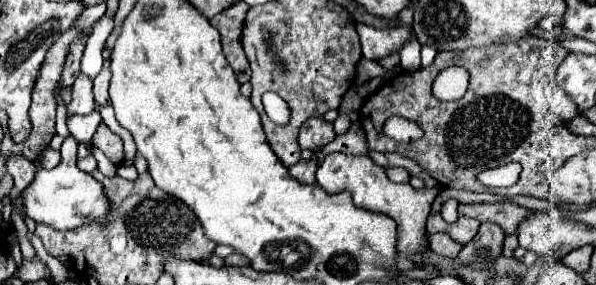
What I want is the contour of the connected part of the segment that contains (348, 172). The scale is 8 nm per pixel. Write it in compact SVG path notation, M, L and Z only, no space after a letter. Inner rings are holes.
M333 152L333 154L325 156L323 164L317 170L317 182L327 192L349 190L353 196L353 202L357 206L371 210L371 212L381 212L381 214L391 216L397 222L397 230L399 230L399 242L397 242L399 254L413 260L417 266L421 266L419 252L423 252L427 248L427 242L423 238L425 220L429 216L431 202L437 196L437 188L415 190L411 184L395 184L387 178L385 168L375 164L369 156L351 156L351 154L343 154L343 152Z

